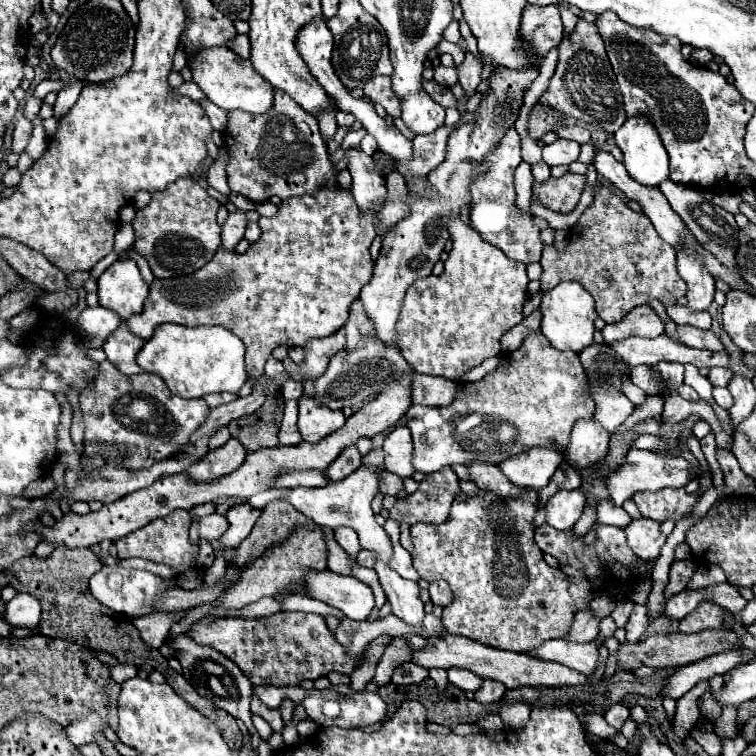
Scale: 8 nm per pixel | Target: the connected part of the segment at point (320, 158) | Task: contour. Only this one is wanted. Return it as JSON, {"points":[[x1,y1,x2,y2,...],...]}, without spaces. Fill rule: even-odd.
{"points":[[281,89,275,91,273,107,269,113,249,115,245,111,229,111,227,127,223,129,223,141,229,151,229,189,241,193,253,203,263,203,269,201,269,197,279,197,283,201,289,197,315,193,321,187,333,187,337,181,325,143,331,141,337,131,337,106,333,99,331,100,333,110,321,113,317,119,311,113,305,113,305,109,301,109,301,105,297,105,287,93,281,93]]}

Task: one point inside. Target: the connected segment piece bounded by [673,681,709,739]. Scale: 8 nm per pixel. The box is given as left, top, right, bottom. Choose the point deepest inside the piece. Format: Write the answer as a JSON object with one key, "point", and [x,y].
{"point":[687,714]}

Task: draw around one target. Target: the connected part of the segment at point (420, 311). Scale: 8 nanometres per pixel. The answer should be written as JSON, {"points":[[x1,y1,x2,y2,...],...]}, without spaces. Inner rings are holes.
{"points":[[451,217,449,233,453,239,453,249,449,251,449,259,445,261,445,271,439,277,429,275,425,279,417,279,415,285,407,289,401,317,397,321,397,345,401,349,401,355,411,363,415,371,459,381,463,373,481,365,485,359,501,353,501,335,505,335,511,327,523,321,521,309,527,301,527,283,529,279,539,279,543,269,539,263,531,263,525,271,523,263,505,257,501,249,483,241,477,231,465,225,459,217]]}

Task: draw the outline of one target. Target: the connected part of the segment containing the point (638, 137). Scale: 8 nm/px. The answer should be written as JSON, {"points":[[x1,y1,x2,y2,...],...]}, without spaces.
{"points":[[627,117,615,133,615,143,623,151,623,163,635,181,659,187,661,181,669,179,669,155,657,137,657,129,645,117]]}

